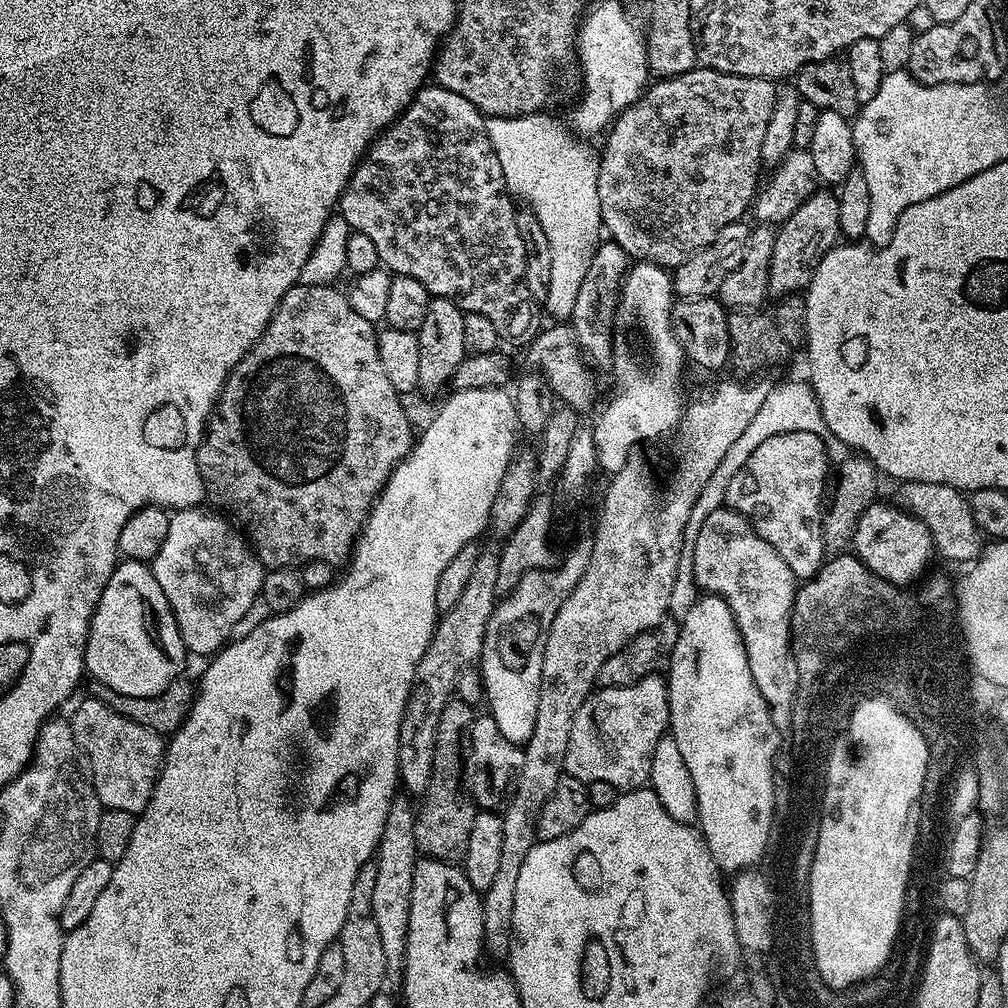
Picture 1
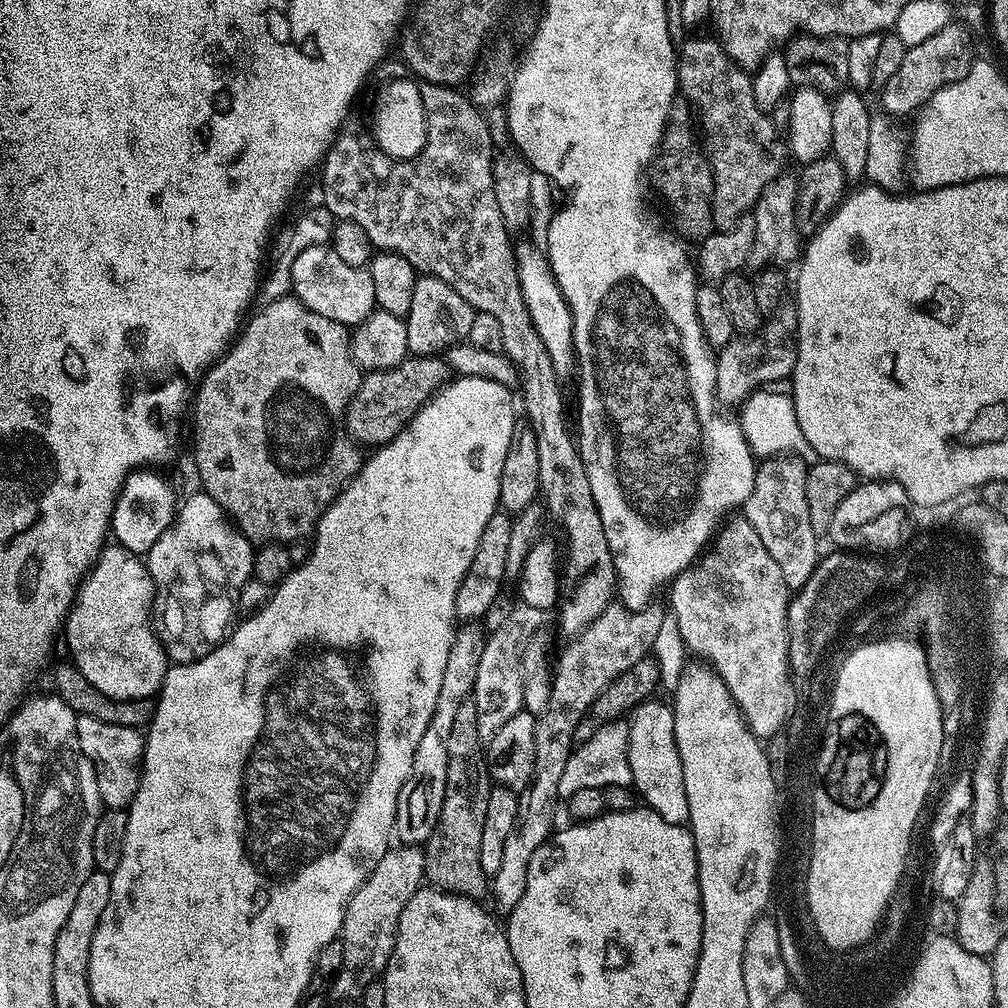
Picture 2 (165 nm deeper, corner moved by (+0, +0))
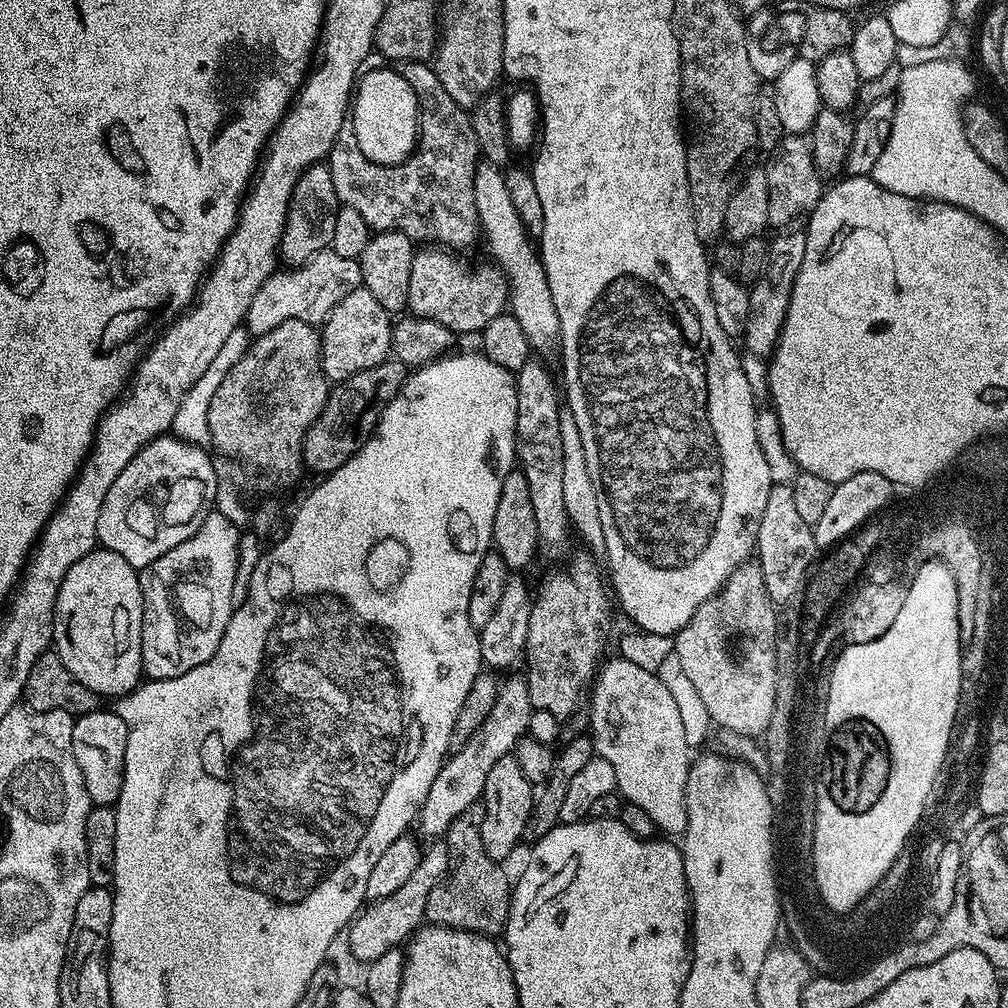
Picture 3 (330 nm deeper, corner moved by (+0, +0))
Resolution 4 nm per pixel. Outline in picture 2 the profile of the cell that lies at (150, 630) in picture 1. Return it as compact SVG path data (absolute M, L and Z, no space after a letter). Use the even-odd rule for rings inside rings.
M115 542L101 547L100 557L81 579L68 619L62 625L62 637L68 643L71 663L102 694L115 700L146 700L155 697L164 684L164 675L170 667L164 646L156 637L156 628L148 623L154 620L156 587L148 573L148 565L137 553L126 550Z

